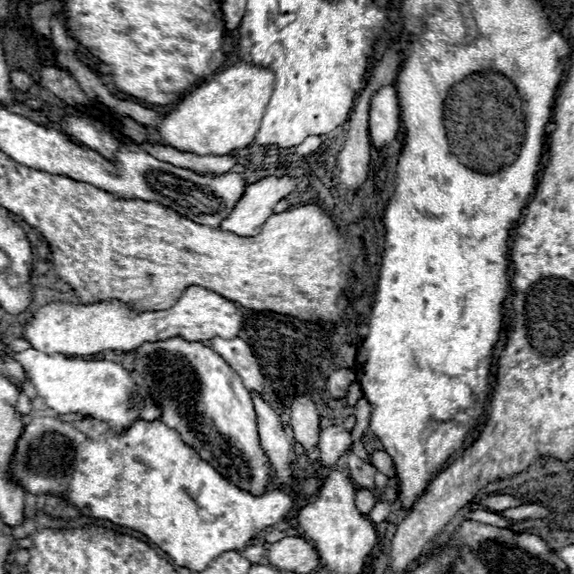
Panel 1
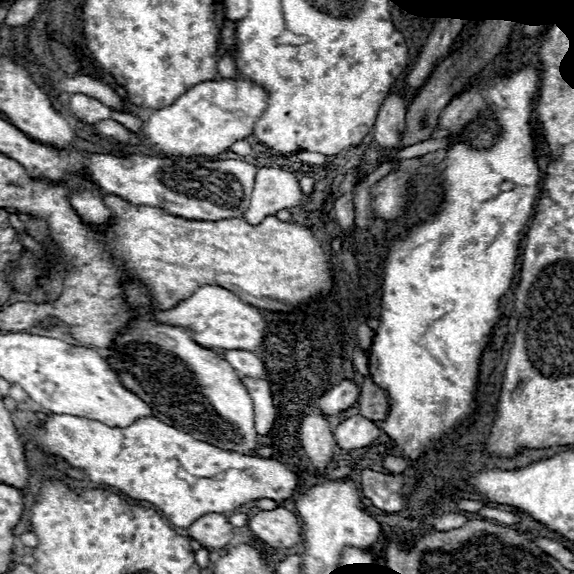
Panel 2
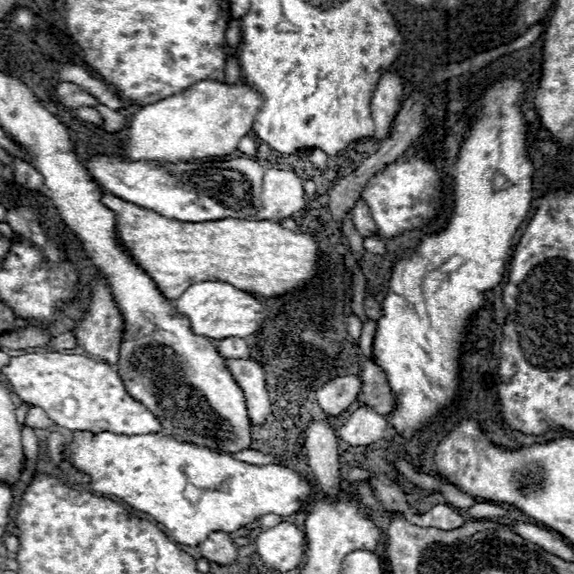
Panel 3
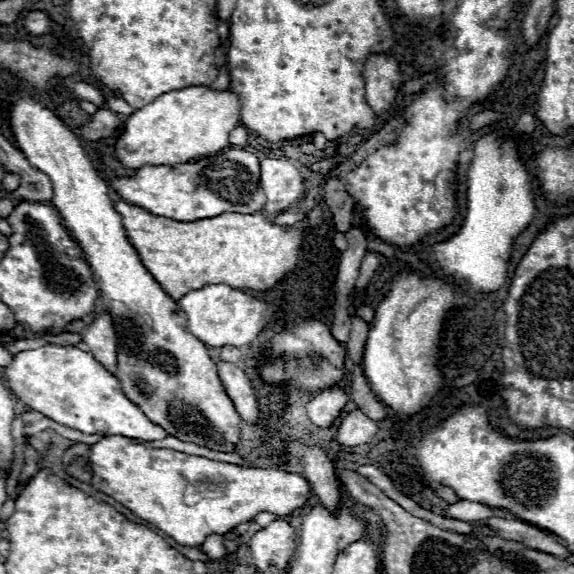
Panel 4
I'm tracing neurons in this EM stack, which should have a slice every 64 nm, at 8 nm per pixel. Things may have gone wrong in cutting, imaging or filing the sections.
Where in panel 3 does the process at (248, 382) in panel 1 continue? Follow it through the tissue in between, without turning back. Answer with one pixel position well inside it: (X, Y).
(234, 348)

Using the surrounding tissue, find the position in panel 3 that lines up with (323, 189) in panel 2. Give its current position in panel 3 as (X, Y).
(326, 195)

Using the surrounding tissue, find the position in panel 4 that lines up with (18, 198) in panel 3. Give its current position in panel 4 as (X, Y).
(25, 201)

